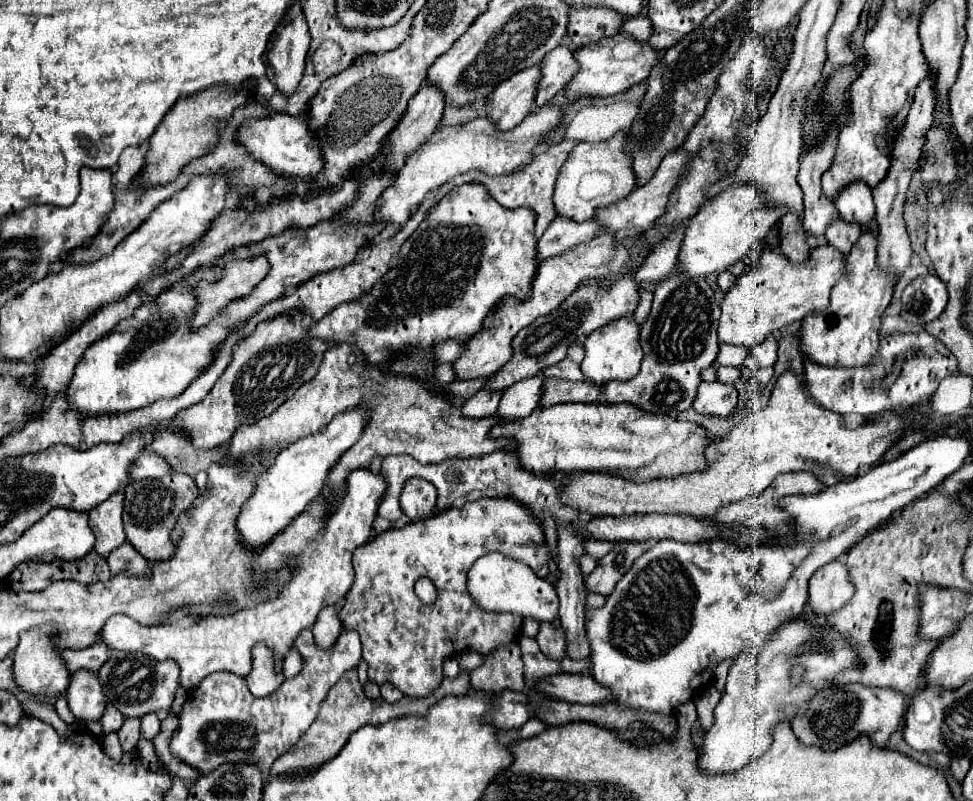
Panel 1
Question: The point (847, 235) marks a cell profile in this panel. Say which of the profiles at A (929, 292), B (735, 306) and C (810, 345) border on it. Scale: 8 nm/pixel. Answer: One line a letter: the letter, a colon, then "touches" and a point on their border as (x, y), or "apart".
A: apart
B: touches (836, 249)
C: touches (854, 245)

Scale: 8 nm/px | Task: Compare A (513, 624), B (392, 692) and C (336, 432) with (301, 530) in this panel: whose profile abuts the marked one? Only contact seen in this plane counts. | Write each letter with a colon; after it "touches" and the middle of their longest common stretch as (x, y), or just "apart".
A: touches (353, 570)
B: apart
C: touches (293, 520)

